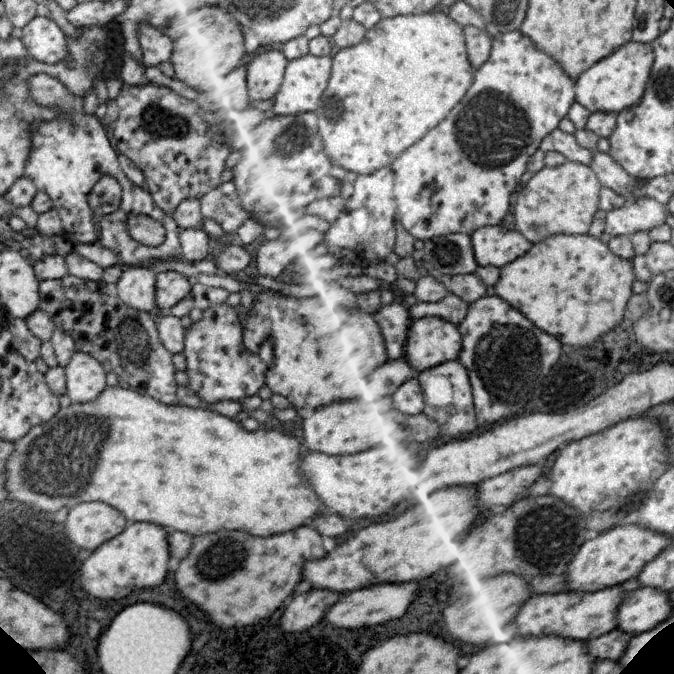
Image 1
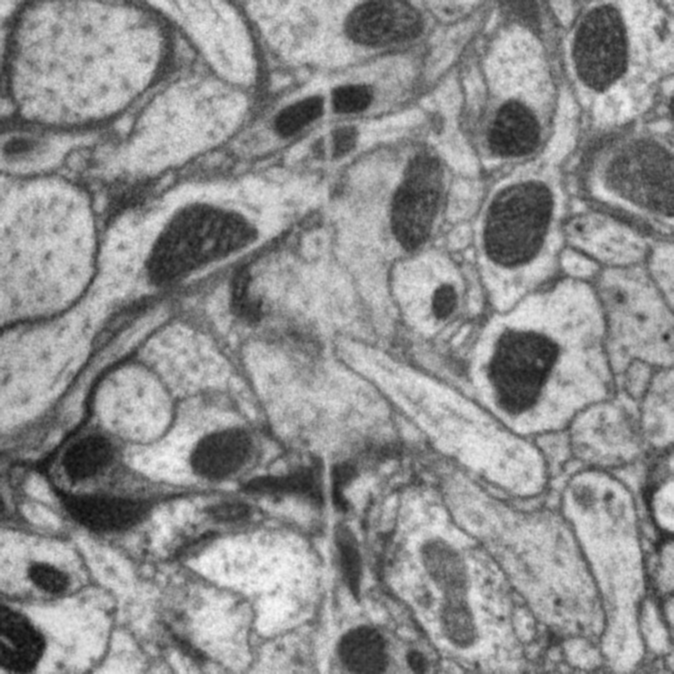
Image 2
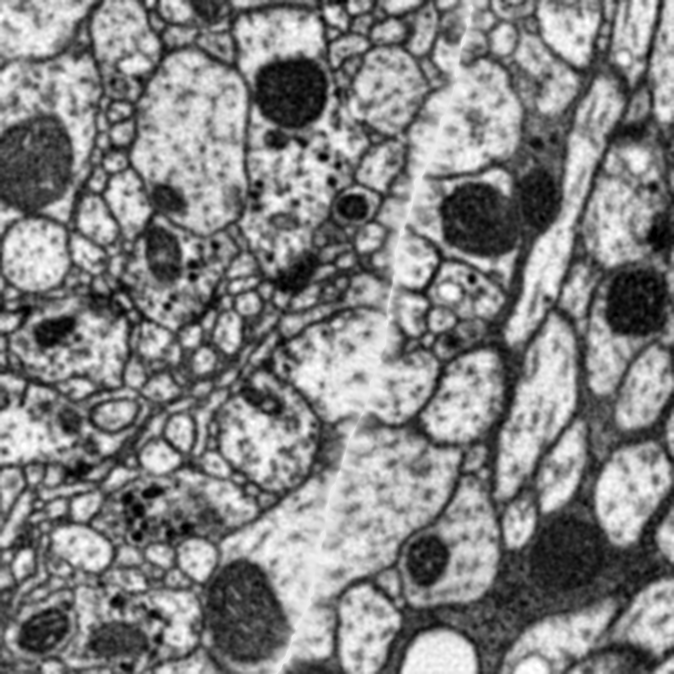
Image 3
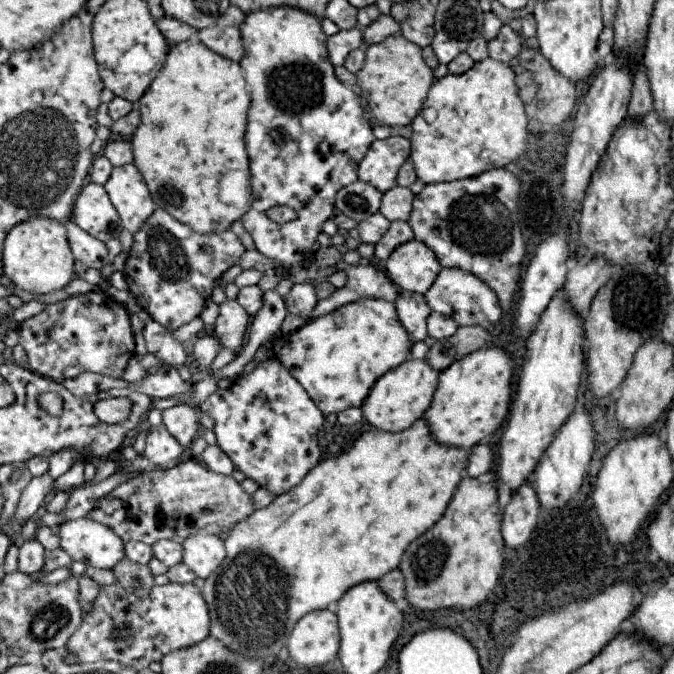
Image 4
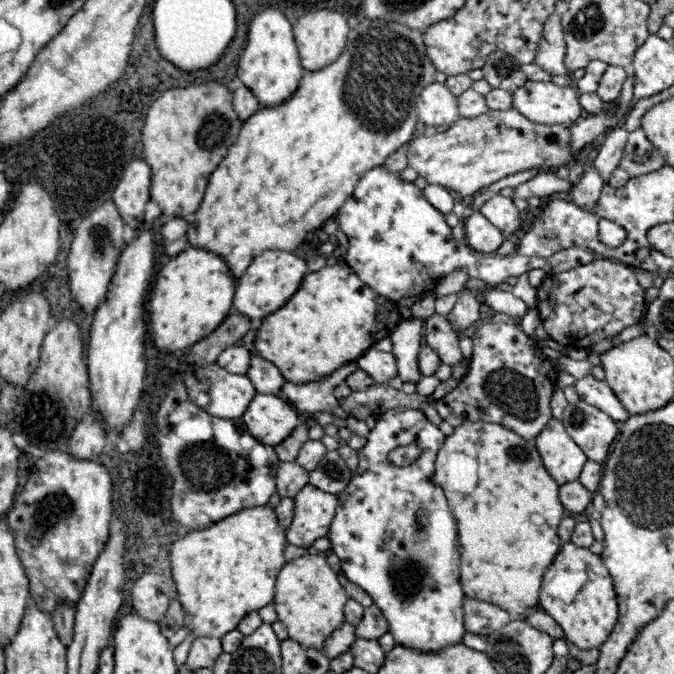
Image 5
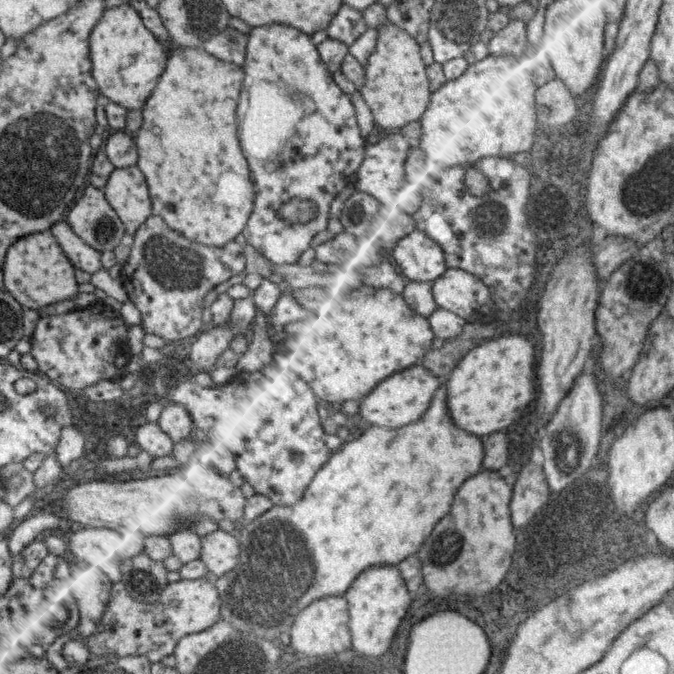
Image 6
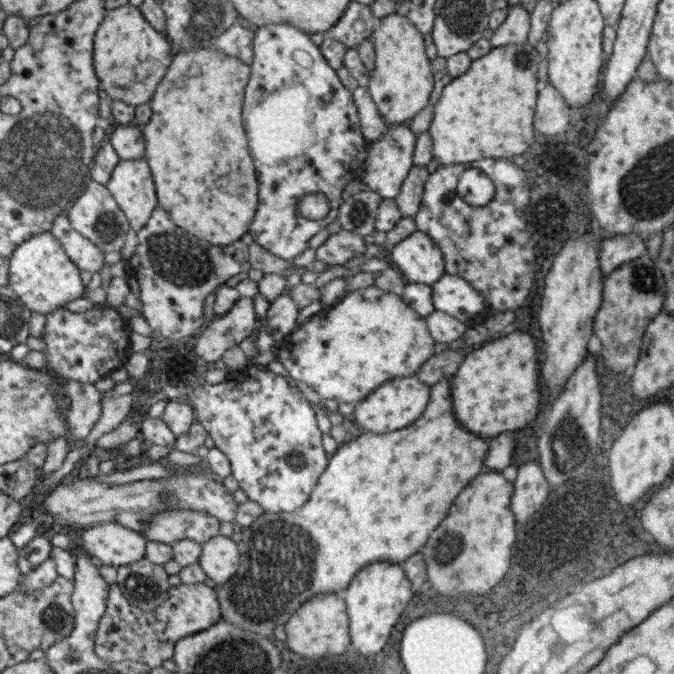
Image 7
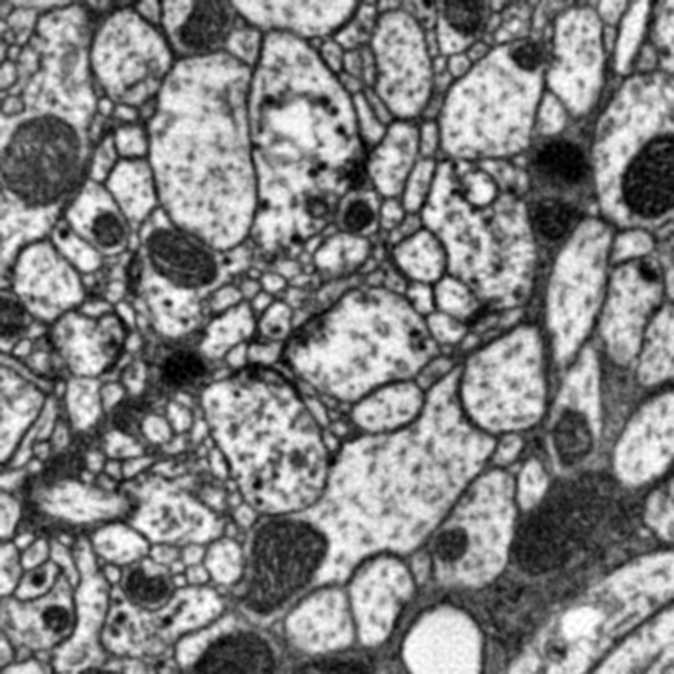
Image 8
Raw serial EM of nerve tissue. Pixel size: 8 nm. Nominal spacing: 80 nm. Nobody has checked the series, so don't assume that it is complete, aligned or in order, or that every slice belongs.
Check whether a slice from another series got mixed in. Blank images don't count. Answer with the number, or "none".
2

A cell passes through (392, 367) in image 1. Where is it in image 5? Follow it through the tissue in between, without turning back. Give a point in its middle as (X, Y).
(265, 379)

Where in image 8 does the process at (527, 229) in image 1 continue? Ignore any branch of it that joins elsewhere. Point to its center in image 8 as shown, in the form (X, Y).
(406, 80)

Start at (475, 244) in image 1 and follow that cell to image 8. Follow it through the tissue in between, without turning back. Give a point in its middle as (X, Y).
(390, 163)

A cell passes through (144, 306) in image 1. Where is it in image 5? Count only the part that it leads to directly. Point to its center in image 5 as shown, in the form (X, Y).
(500, 211)

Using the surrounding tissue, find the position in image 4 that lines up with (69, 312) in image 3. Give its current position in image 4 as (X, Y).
(71, 306)

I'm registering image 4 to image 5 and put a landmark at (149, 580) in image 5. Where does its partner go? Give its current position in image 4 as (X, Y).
(554, 119)

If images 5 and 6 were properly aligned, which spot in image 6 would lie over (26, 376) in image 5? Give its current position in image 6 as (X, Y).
(654, 333)

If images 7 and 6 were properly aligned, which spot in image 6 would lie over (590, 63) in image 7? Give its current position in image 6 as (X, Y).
(593, 59)

